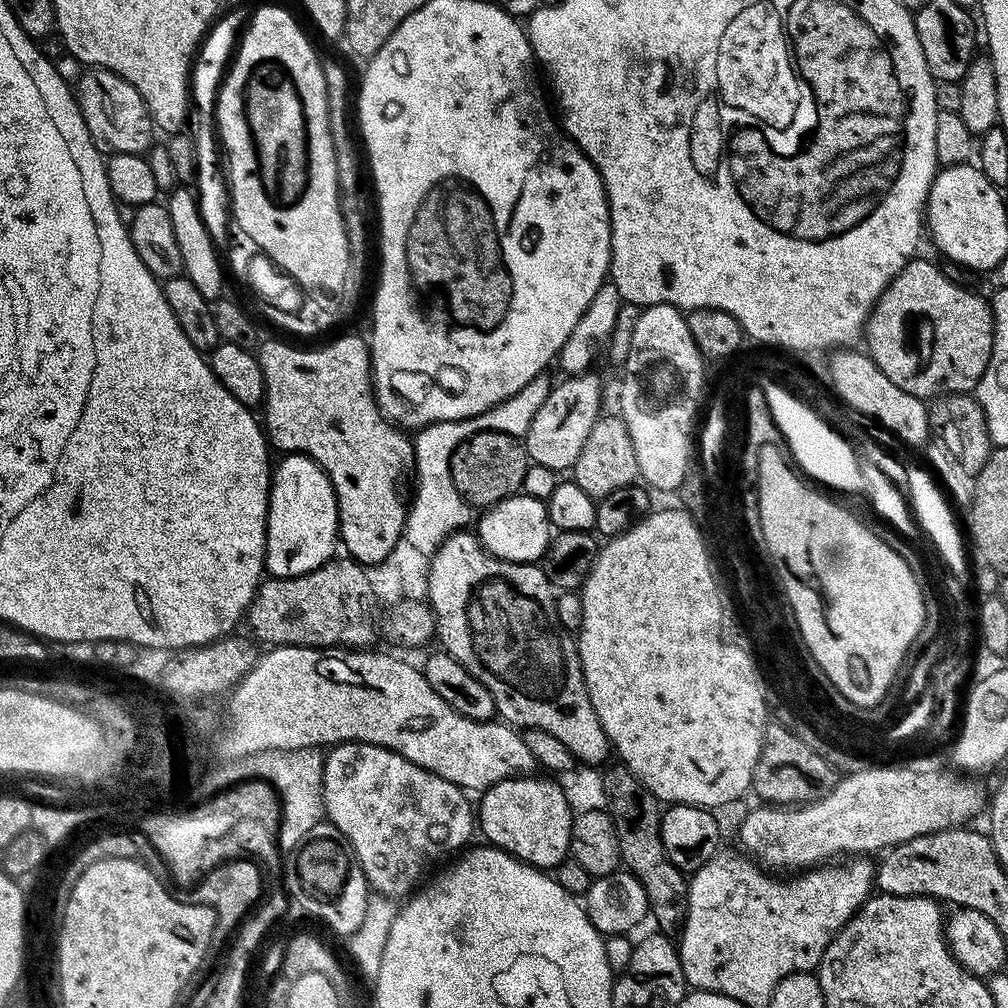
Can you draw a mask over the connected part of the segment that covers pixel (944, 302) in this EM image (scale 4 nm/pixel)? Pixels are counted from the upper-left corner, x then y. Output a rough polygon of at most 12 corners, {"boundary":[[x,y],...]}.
{"boundary":[[908,260],[864,326],[867,355],[919,400],[971,393],[991,303]]}

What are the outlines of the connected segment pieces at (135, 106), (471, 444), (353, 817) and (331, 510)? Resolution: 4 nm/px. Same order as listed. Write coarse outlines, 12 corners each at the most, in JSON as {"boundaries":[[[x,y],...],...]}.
{"boundaries":[[[104,68],[76,83],[101,155],[145,155],[156,135],[145,100]],[[479,432],[450,458],[468,505],[487,510],[523,489],[521,437]],[[382,746],[323,757],[323,815],[373,893],[470,842],[457,784]],[[288,454],[268,490],[264,567],[301,576],[333,559],[330,478]]]}

